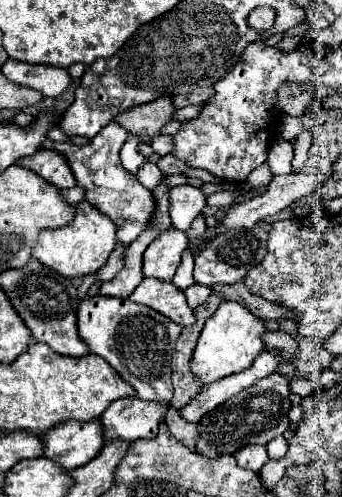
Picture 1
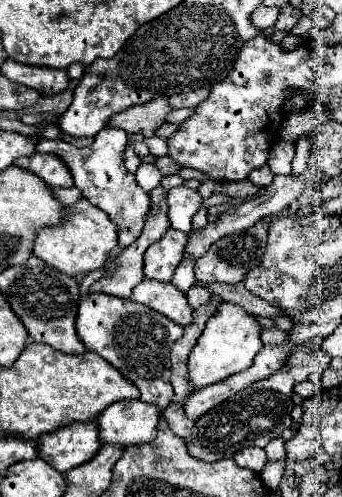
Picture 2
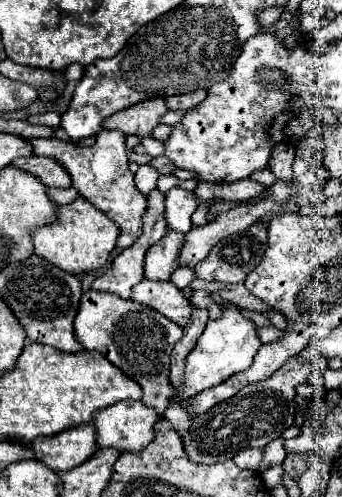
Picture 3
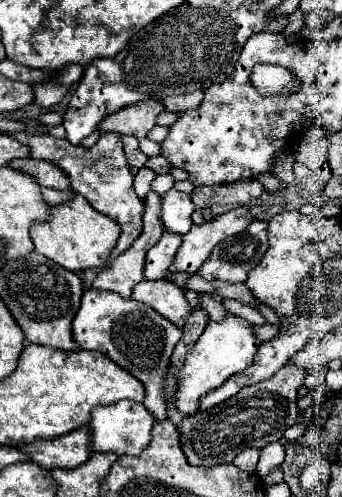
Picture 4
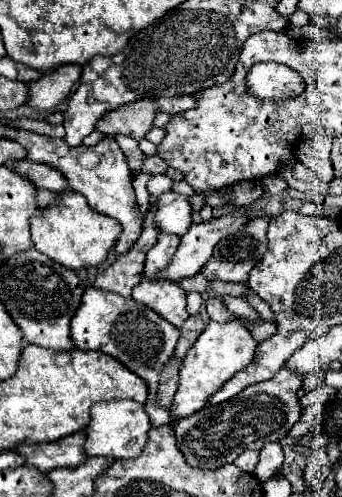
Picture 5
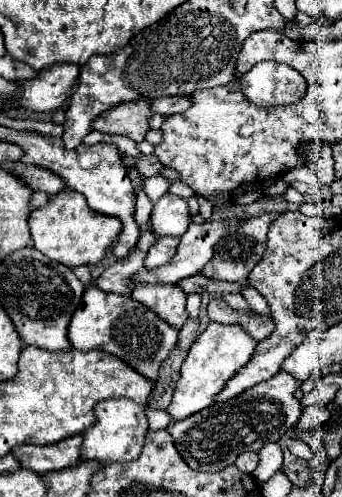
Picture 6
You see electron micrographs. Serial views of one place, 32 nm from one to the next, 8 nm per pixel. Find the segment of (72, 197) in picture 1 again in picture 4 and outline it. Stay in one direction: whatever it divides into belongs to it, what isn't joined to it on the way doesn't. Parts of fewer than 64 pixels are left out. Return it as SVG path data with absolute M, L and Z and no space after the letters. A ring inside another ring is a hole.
M44 188L42 190L42 196L48 200L48 204L50 206L55 206L61 203L66 202L74 195L72 190L67 191L59 191L55 190L54 188Z

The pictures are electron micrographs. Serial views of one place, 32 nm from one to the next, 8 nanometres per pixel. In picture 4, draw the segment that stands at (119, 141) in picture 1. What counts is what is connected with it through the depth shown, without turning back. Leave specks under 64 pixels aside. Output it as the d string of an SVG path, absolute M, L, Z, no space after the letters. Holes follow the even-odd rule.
M24 132L12 134L16 136L22 144L30 146L30 156L32 158L42 158L50 160L56 166L60 166L66 176L70 178L72 190L82 194L98 212L110 216L116 220L122 228L122 234L116 244L116 252L124 252L126 248L132 246L132 242L140 236L142 232L142 212L144 212L144 200L134 192L134 176L130 172L130 166L126 162L124 146L118 132L100 132L98 142L92 148L84 146L74 146L68 140L58 140L54 136L28 136Z

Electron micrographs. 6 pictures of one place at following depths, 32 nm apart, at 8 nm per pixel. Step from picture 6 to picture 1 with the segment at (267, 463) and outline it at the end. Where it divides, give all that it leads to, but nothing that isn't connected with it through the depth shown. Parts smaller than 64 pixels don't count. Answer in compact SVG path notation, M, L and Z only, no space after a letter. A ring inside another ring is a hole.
M278 436L276 440L270 440L270 442L266 444L266 450L268 450L268 456L270 456L270 458L280 460L280 458L284 458L286 452L288 452L288 440L286 440L284 436Z

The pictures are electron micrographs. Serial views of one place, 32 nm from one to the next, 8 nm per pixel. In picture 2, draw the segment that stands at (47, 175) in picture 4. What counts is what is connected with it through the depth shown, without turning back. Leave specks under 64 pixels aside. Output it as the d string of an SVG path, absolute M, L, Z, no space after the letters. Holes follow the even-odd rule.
M36 152L28 158L16 160L16 166L34 172L36 176L40 176L50 186L60 186L60 188L72 188L74 186L74 178L68 172L68 166L58 156Z

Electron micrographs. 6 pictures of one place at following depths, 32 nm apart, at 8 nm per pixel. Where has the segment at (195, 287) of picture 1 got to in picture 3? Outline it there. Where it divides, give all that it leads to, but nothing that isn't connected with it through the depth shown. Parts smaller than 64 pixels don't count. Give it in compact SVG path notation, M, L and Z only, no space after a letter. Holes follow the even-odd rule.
M192 290L192 294L190 294L190 304L192 304L194 308L208 308L210 302L212 302L212 298L210 298L210 294L208 294L206 290Z

